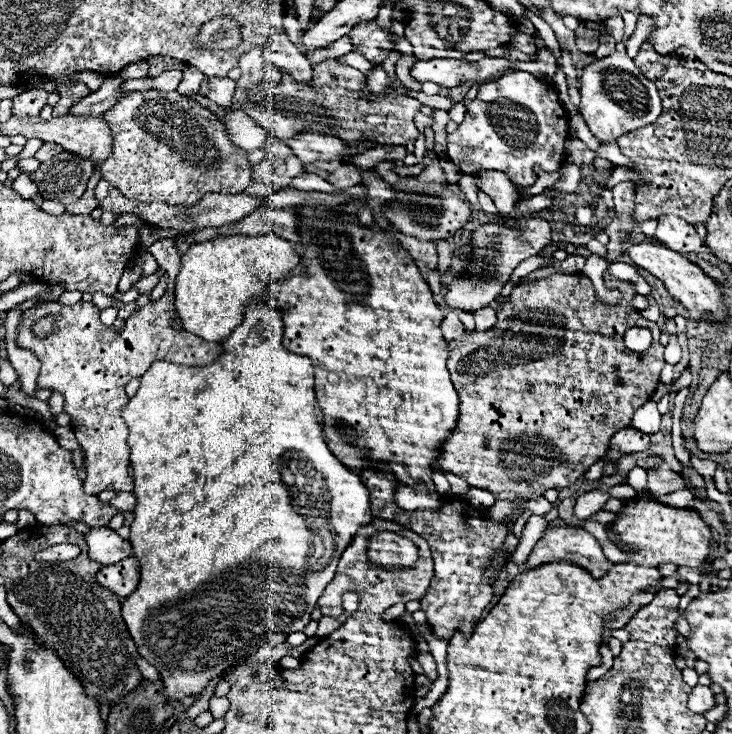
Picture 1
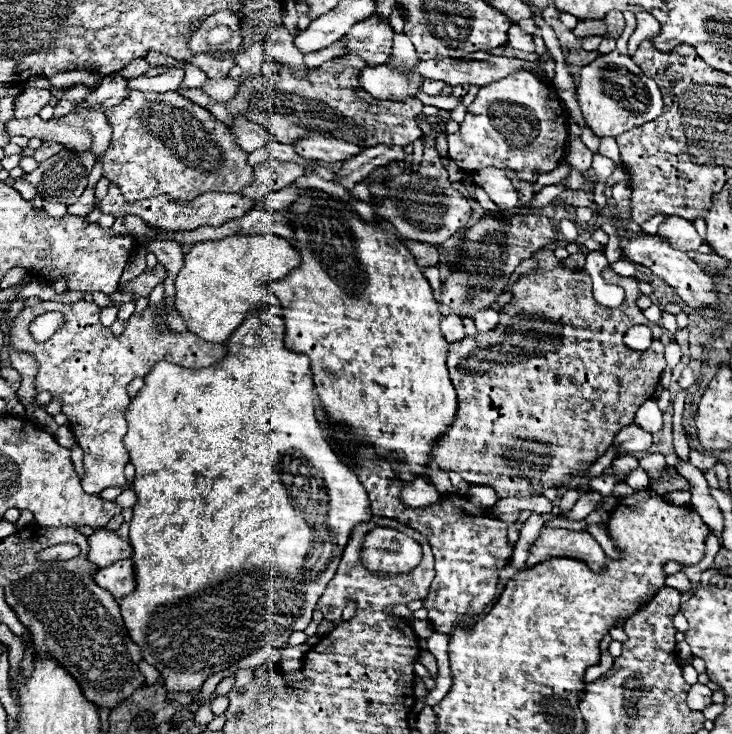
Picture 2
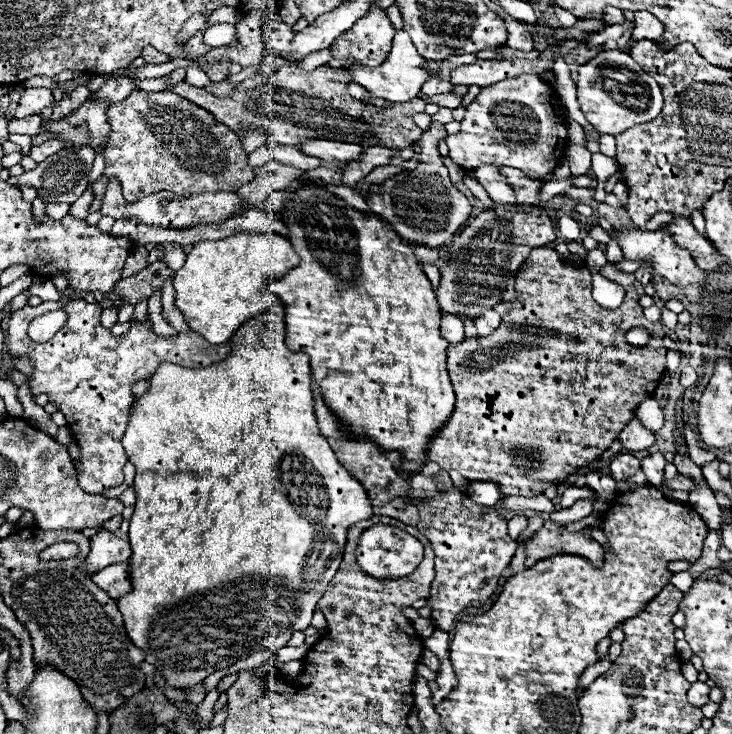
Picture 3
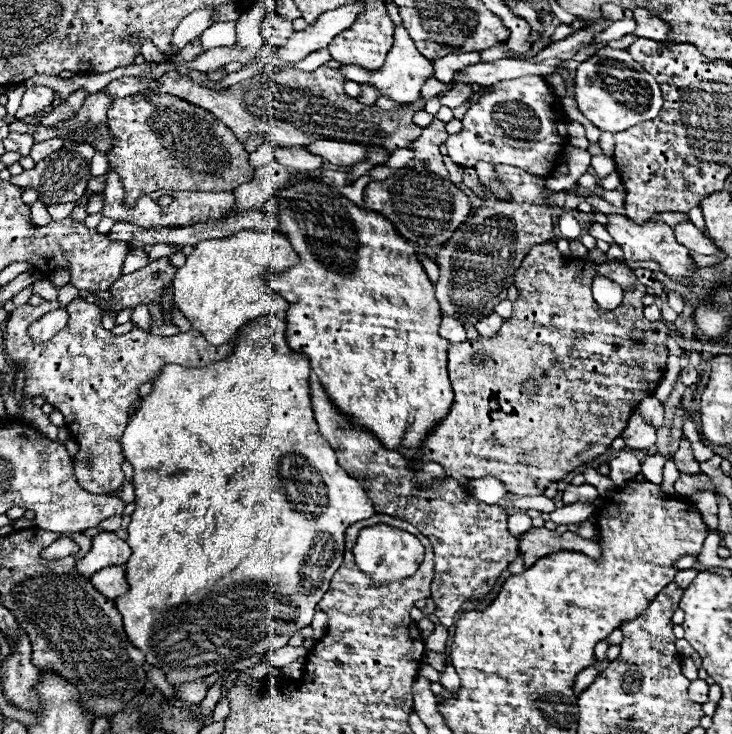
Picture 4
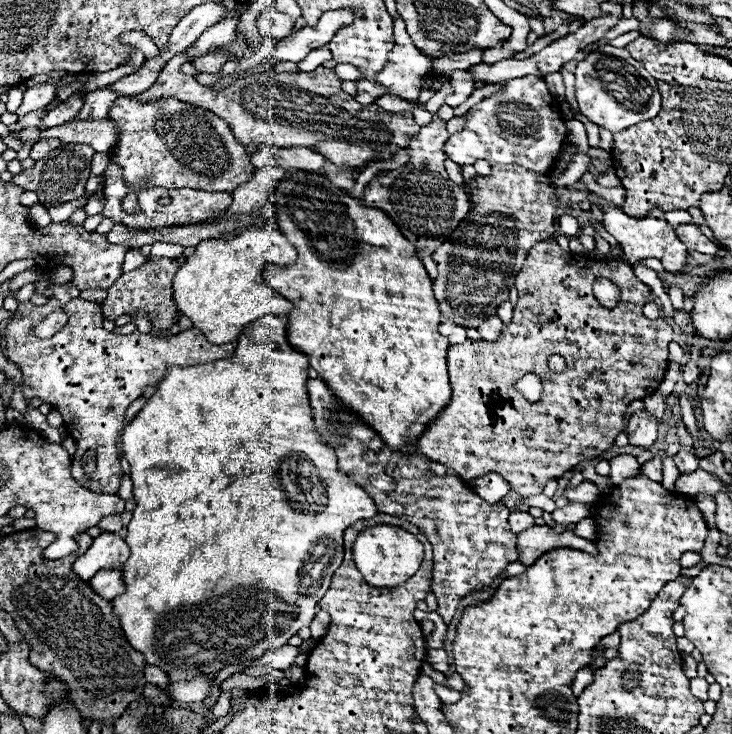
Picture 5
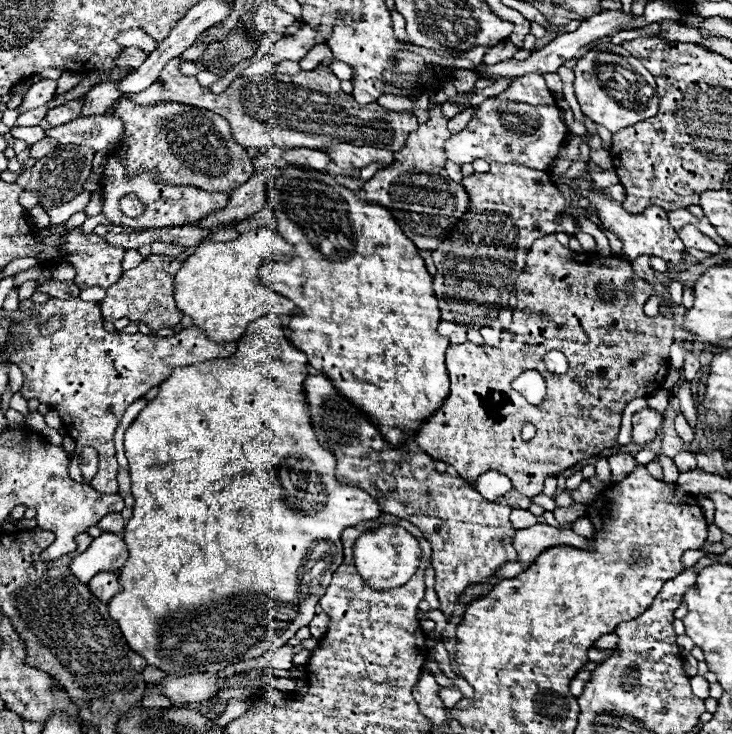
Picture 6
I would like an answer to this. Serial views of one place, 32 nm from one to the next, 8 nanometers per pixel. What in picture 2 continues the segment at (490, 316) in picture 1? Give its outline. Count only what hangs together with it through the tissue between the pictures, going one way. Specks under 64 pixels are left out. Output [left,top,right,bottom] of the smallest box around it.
[474,308,498,334]

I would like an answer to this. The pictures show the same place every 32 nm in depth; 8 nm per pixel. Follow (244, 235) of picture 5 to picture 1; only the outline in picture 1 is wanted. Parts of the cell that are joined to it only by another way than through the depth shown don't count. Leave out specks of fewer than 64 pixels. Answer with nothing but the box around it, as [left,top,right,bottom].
[174,234,300,342]

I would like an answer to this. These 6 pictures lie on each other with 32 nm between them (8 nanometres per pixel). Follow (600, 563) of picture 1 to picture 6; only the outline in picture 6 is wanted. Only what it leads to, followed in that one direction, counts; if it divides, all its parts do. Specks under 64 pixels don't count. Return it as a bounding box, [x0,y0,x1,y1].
[514,524,590,568]

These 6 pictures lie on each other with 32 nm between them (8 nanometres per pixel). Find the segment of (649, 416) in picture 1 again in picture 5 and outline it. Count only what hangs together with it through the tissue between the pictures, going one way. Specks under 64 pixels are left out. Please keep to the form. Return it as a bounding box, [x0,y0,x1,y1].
[644,394,666,422]

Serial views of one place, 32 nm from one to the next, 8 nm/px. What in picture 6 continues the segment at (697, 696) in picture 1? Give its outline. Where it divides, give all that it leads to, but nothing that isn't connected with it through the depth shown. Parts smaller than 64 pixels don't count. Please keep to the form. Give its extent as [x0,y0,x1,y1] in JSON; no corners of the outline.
[692,676,708,700]

